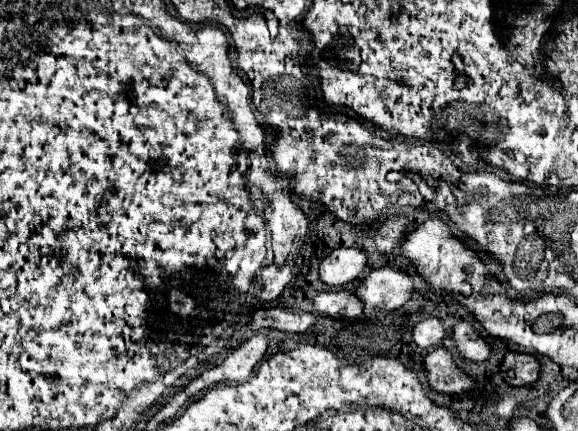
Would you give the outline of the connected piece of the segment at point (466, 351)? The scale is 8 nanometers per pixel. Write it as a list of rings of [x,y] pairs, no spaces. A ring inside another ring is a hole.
[[[458,322],[452,328],[452,340],[458,356],[466,362],[484,362],[490,354],[490,344],[468,322]]]

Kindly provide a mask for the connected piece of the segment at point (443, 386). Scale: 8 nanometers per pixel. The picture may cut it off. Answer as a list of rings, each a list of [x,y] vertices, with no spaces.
[[[442,348],[428,352],[422,360],[422,366],[428,374],[428,384],[434,392],[462,394],[474,386],[474,380],[468,378],[462,370],[458,370],[450,354]]]

